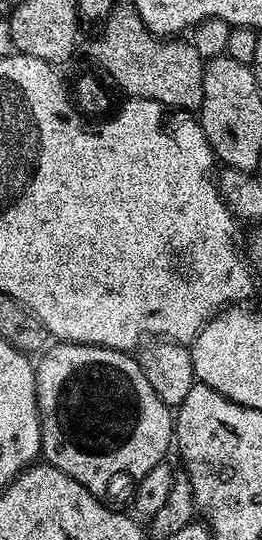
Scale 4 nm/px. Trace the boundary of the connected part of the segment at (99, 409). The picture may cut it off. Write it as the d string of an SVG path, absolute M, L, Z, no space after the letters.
M60 342L49 345L39 355L35 368L36 403L40 413L40 448L47 465L57 466L62 472L66 472L66 476L78 480L78 484L82 484L82 488L89 490L99 502L120 504L116 502L124 502L127 498L129 501L135 495L142 476L146 476L146 472L150 472L150 468L154 468L154 464L165 461L169 457L168 446L170 450L174 442L173 411L166 404L162 404L162 400L158 400L158 392L154 392L154 388L150 388L150 380L146 380L139 361L131 353L123 350L111 350L105 346L87 346L85 342Z

